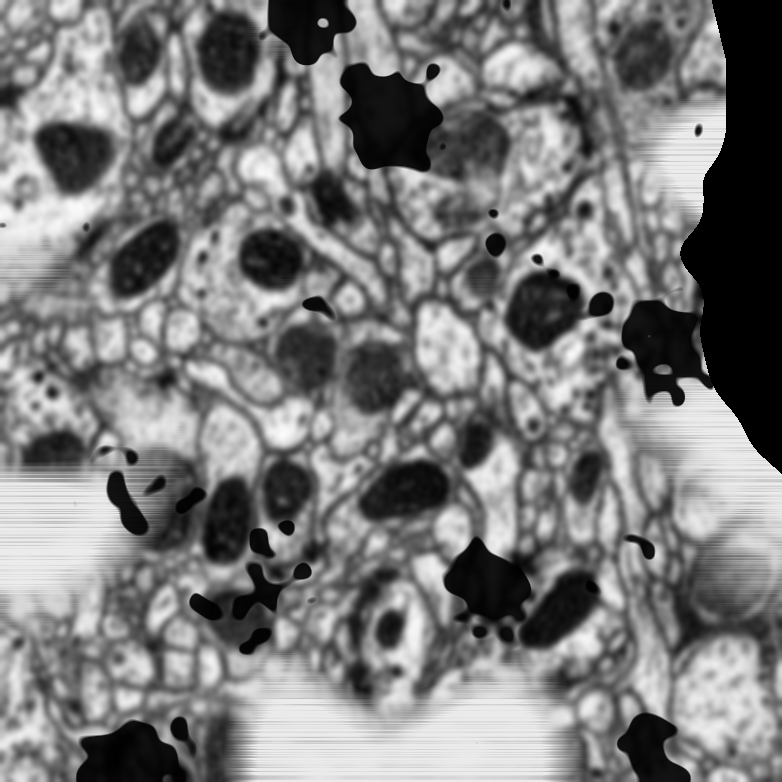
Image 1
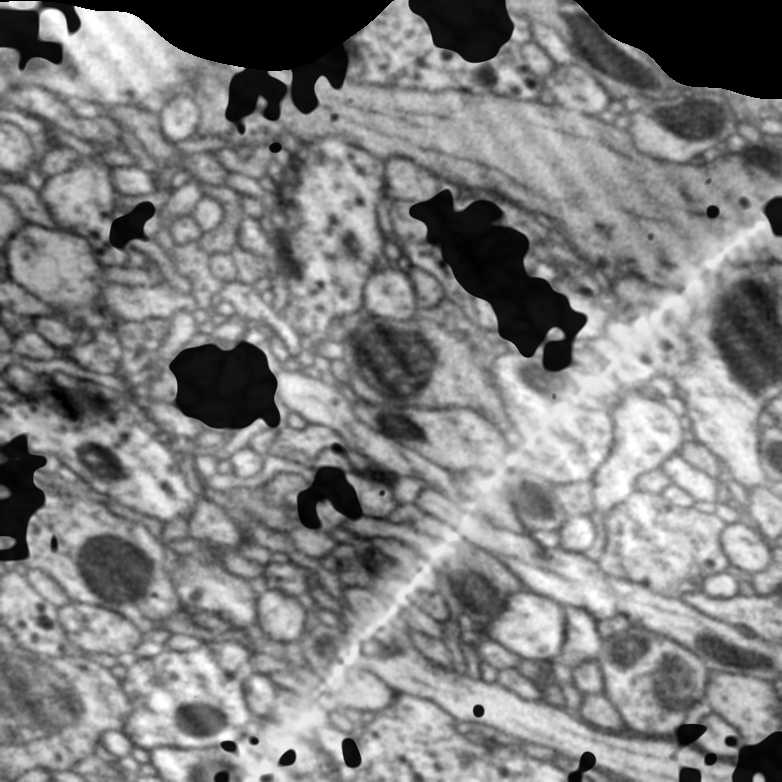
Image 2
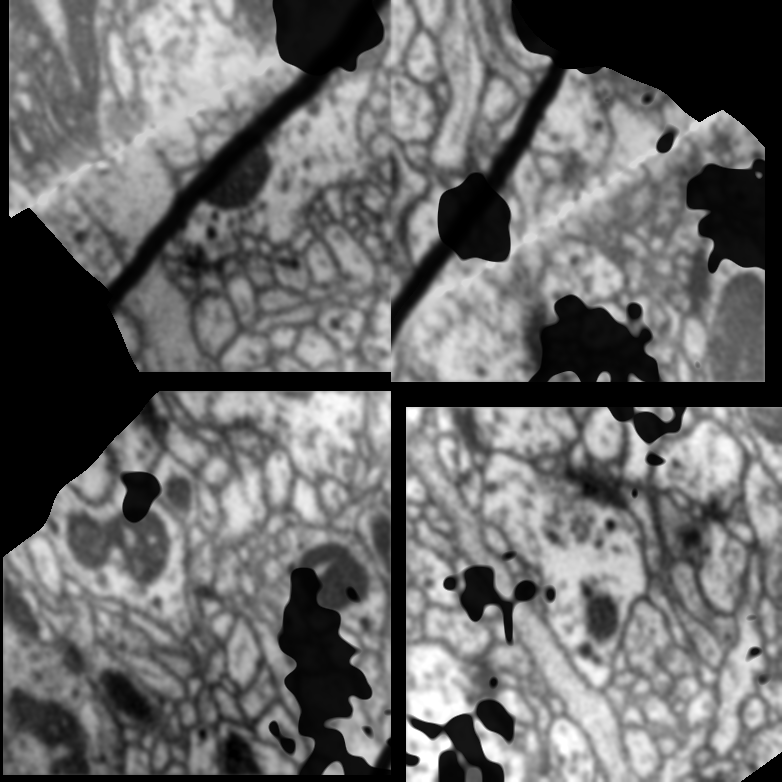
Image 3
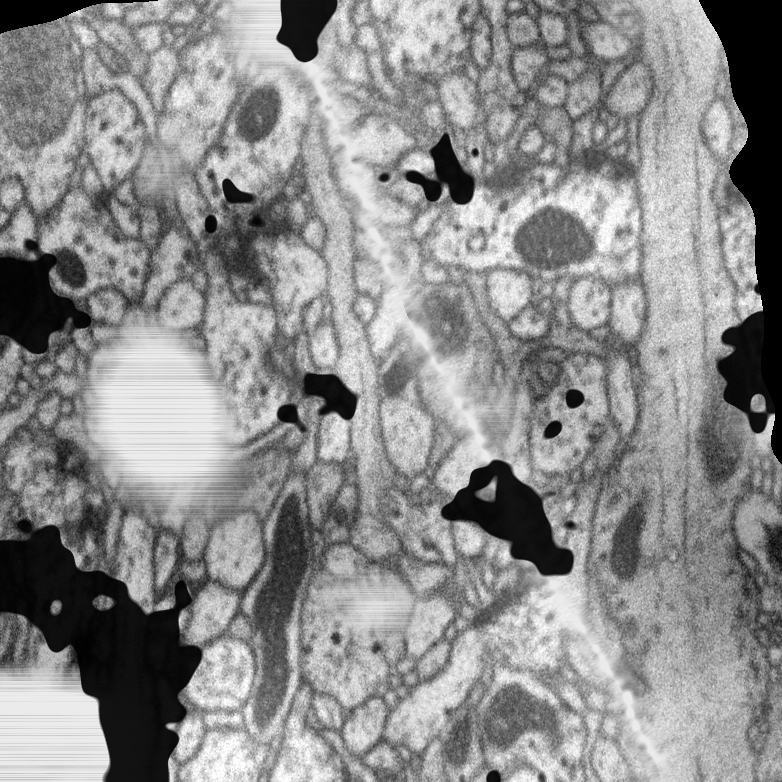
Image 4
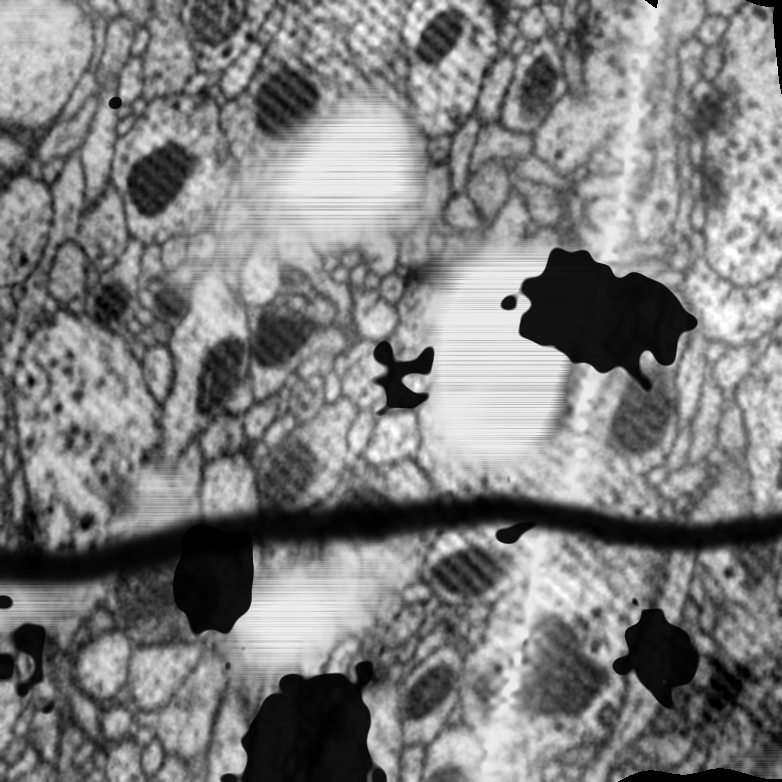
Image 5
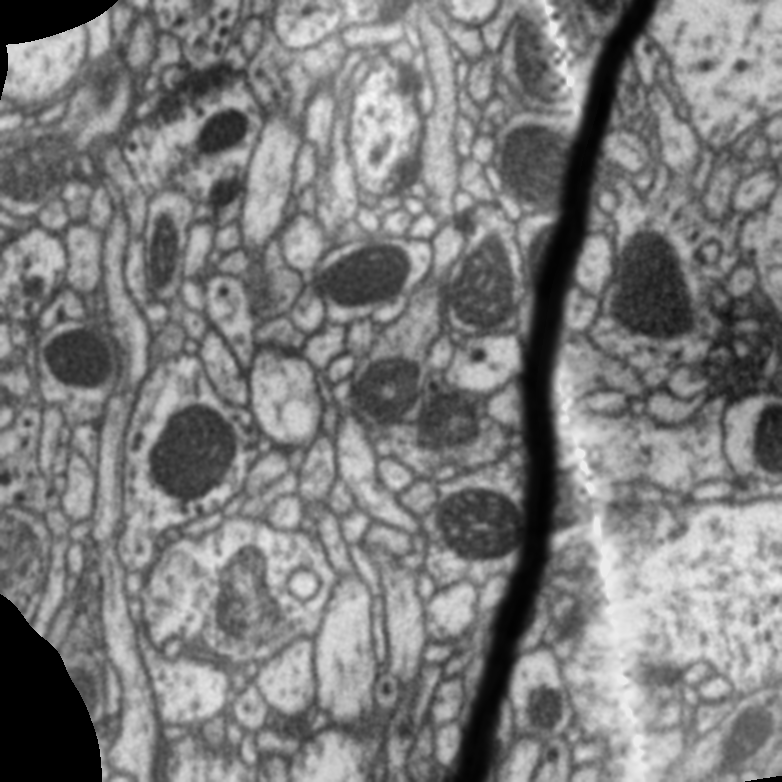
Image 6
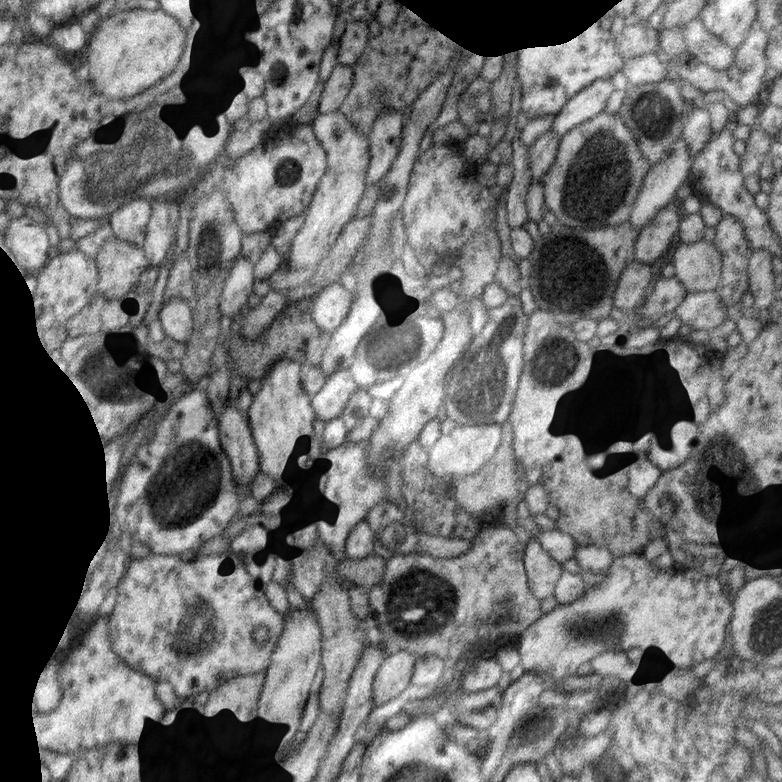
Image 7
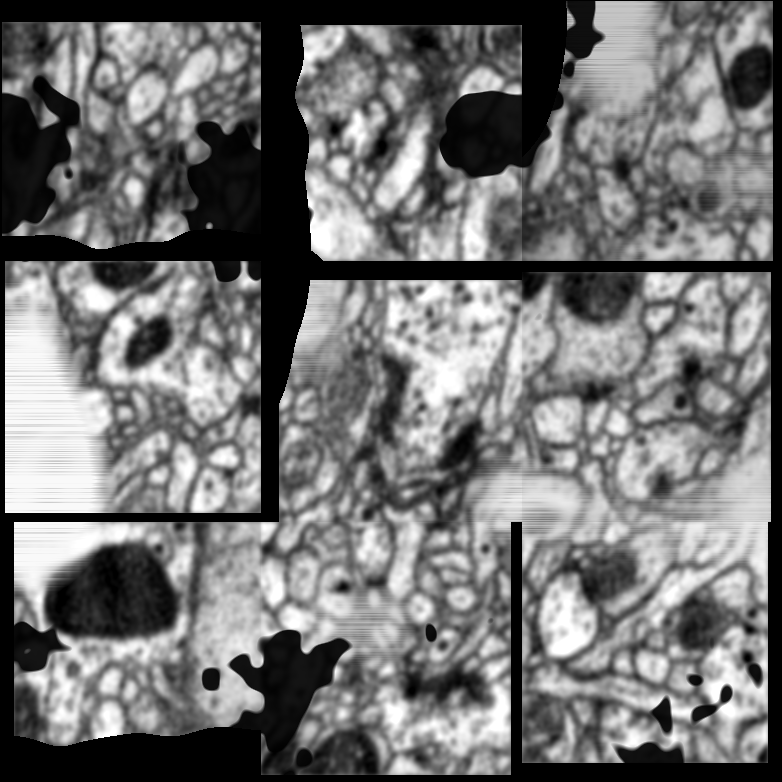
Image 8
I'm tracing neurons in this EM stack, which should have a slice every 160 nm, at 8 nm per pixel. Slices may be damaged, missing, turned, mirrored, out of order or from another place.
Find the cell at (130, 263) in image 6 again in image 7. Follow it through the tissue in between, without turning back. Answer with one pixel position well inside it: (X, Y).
(176, 318)

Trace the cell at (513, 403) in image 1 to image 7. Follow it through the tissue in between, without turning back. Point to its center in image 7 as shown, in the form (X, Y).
(237, 439)

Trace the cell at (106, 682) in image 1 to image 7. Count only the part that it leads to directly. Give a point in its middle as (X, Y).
(730, 241)

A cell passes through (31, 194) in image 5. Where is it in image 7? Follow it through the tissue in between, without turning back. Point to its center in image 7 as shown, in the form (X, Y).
(67, 284)

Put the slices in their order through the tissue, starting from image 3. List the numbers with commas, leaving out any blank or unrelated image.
3, 4, 2, 8, 5, 1, 6, 7

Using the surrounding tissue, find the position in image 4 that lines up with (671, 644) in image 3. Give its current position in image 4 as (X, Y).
(185, 90)

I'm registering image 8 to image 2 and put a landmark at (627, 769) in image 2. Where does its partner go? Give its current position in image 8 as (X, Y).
(459, 507)

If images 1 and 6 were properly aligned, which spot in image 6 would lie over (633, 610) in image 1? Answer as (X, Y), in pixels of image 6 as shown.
(119, 144)

